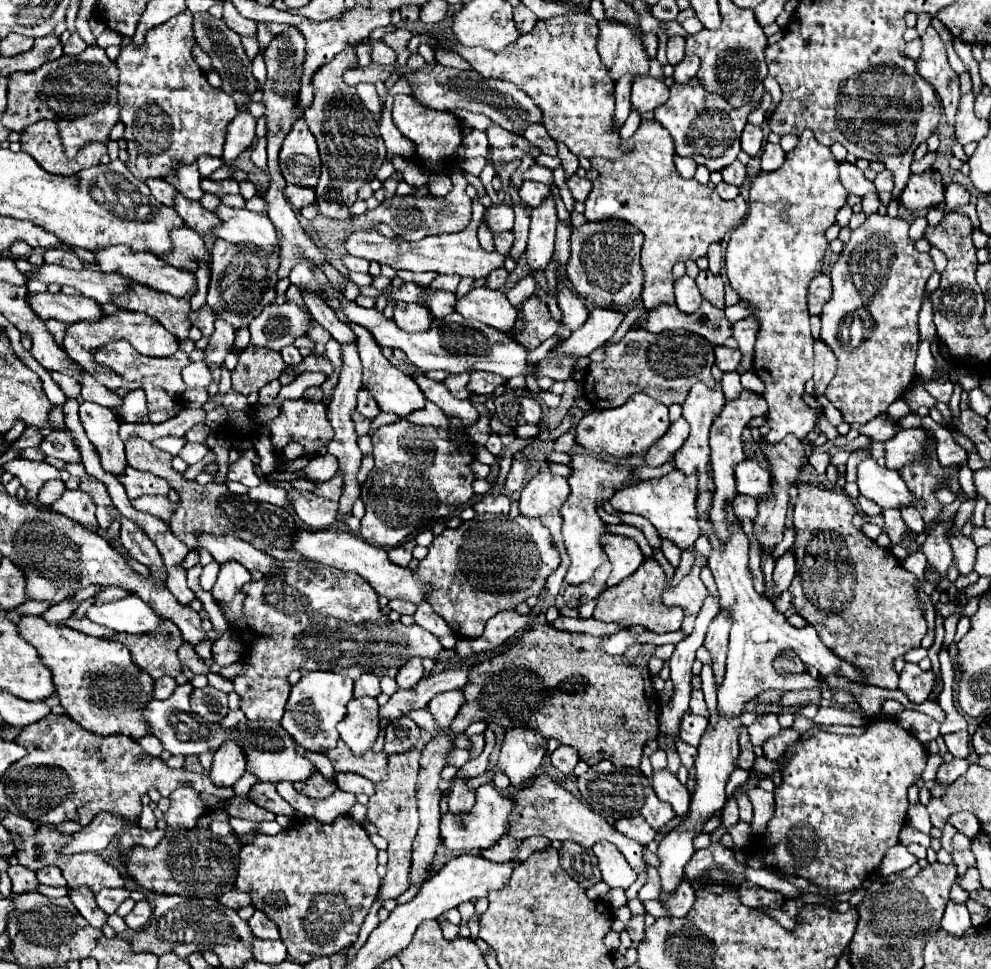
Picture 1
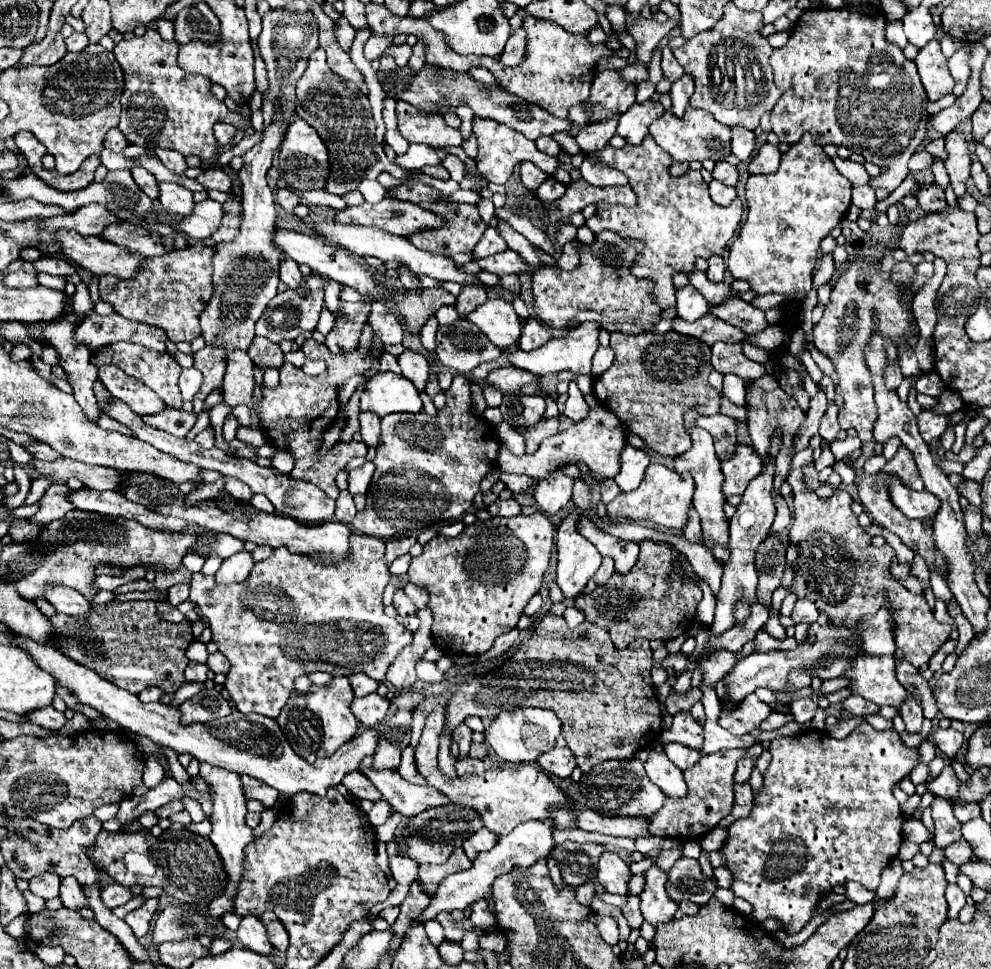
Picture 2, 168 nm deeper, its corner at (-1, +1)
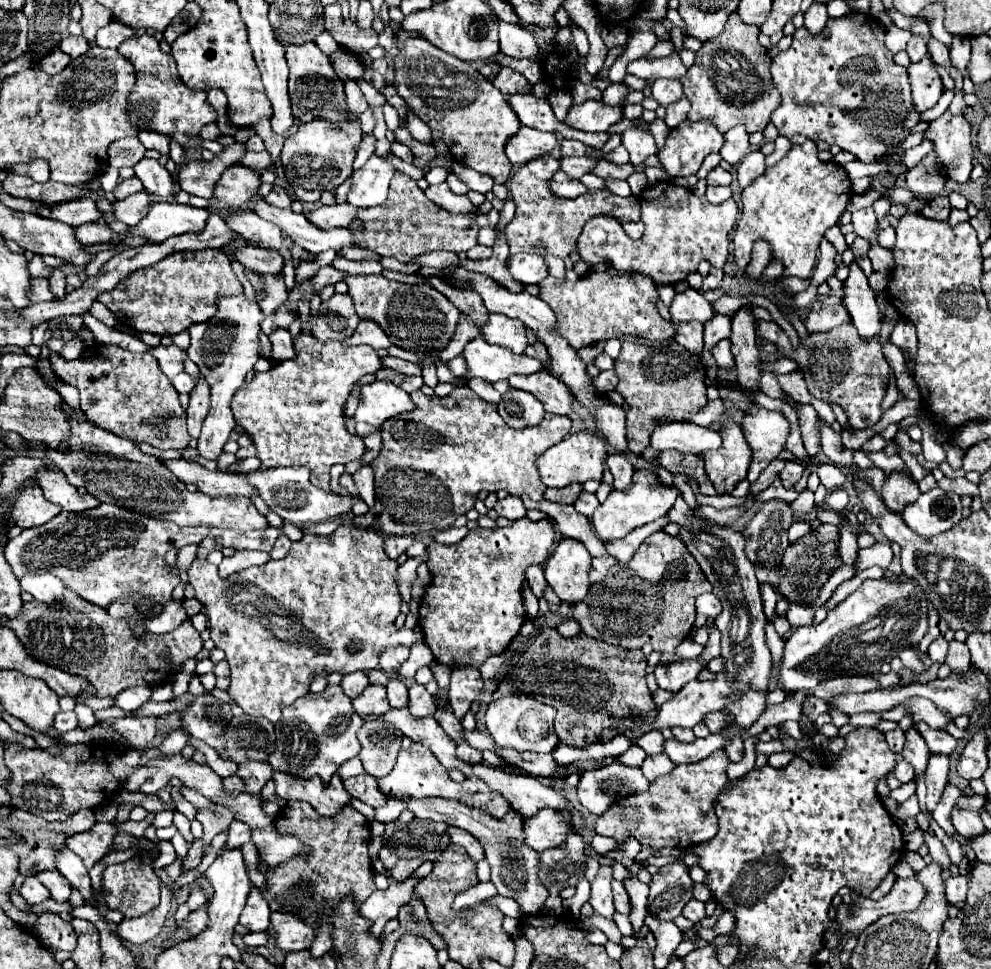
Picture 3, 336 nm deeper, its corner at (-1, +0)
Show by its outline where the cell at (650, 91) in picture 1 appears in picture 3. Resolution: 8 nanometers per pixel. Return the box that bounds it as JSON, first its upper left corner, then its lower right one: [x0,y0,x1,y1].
[622,127,656,173]

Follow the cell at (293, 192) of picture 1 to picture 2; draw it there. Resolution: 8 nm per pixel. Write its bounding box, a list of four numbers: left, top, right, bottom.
[276,188,300,212]

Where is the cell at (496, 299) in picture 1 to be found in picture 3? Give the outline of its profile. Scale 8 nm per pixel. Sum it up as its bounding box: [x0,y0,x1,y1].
[482,313,528,355]

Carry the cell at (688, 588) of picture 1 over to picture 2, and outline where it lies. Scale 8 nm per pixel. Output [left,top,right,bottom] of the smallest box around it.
[682,506,702,542]

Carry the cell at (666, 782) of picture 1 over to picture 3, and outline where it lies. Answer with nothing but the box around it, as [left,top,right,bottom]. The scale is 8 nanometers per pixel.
[642,753,674,781]

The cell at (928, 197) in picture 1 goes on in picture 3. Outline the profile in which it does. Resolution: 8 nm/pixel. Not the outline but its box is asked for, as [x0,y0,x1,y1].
[922,197,950,221]

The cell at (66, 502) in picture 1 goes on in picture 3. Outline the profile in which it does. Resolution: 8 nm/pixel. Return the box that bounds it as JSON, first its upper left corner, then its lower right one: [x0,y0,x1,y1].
[12,487,60,529]

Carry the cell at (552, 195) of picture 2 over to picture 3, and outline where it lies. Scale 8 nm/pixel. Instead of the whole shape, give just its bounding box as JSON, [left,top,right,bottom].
[552,171,588,197]

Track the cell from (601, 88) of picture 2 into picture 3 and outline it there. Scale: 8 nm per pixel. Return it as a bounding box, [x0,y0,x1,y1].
[564,101,622,133]

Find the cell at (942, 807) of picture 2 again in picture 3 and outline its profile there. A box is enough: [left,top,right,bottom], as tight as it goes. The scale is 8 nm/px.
[924,755,948,811]

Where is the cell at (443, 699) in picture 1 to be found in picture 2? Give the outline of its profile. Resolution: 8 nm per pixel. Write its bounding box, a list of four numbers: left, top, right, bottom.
[416,704,578,836]

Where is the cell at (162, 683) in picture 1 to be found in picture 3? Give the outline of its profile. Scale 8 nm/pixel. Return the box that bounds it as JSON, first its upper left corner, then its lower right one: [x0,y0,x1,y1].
[116,687,152,711]

